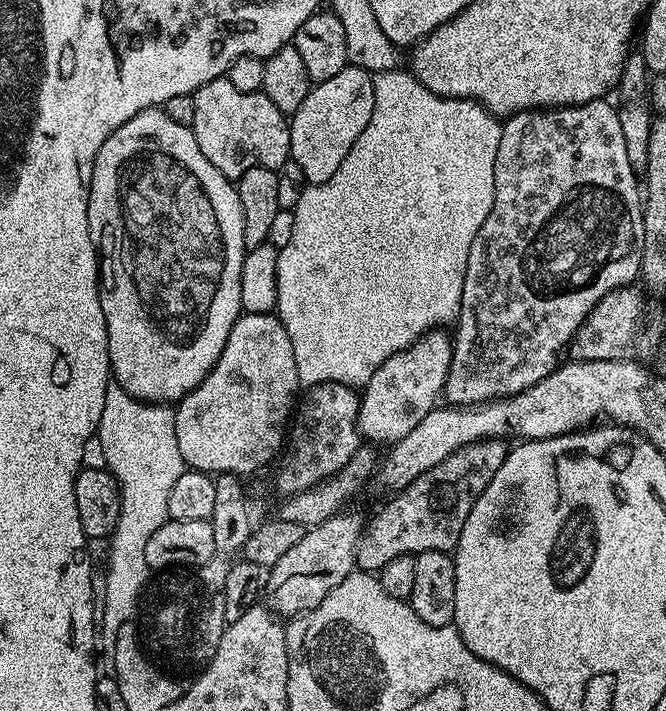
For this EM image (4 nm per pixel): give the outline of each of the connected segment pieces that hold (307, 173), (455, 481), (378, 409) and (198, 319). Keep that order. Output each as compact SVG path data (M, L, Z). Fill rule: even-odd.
M348 65L332 78L315 83L305 101L290 117L291 161L300 168L308 184L321 184L335 170L354 146L358 135L369 125L374 110L374 78L362 67Z
M503 439L480 440L476 444L462 446L454 454L438 462L432 469L426 470L416 481L410 482L404 489L397 491L391 497L393 500L373 520L369 519L365 523L356 547L356 568L361 572L376 574L399 556L415 556L417 552L426 550L451 553L462 534L462 526L466 526L466 518L470 518L470 510L474 502L478 502L482 490L490 486L490 478L498 474L498 466L502 466L502 462L508 457L510 448L504 443Z
M433 330L419 336L409 348L386 358L386 362L374 370L370 382L363 385L358 426L365 441L377 446L396 444L437 407L452 357L453 337L444 332L447 331Z
M163 107L147 108L130 122L122 122L114 134L102 142L98 154L94 158L94 170L88 195L88 229L92 241L96 244L100 269L100 301L102 314L106 318L106 334L108 335L108 357L112 363L110 369L115 383L126 390L136 400L153 404L171 405L179 402L188 392L192 392L210 374L210 370L218 362L222 350L226 346L226 338L230 338L230 330L234 322L242 315L240 305L240 275L246 249L242 238L242 206L236 193L236 184L202 154L202 146L198 146L198 138L194 138L191 128L178 126L165 114Z

